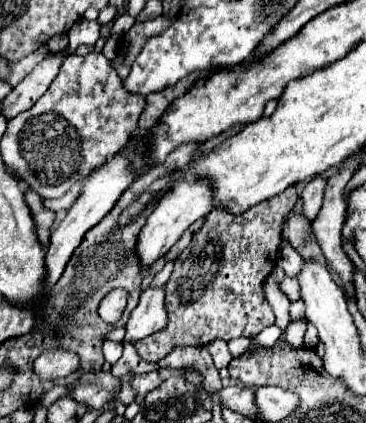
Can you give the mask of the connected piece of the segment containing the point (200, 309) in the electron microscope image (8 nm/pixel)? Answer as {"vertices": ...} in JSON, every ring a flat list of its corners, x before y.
{"vertices":[[291,185,281,195,261,201,241,215,231,215,225,209,213,209,205,217,203,227,197,233,193,233,191,245,181,253,181,257,177,257,173,275,167,281,167,317,169,317,167,337,147,337,135,343,137,353,145,361,157,363,175,347,189,347,189,345,197,347,197,345,207,345,215,339,229,341,233,337,255,337,267,325,273,325,275,315,269,303,265,301,261,287,265,277,269,277,269,273,275,267,277,247,281,243,281,229,295,201,297,201,297,191]]}

